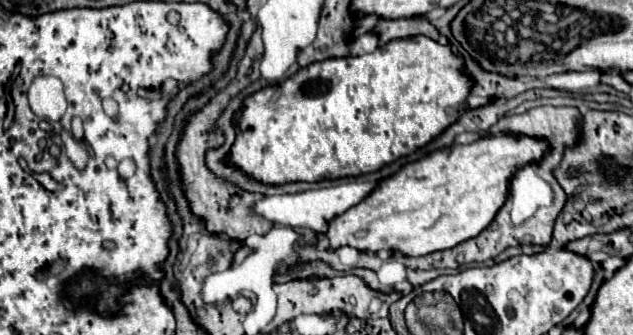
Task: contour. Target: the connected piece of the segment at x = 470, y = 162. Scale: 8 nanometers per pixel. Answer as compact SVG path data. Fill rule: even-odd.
M493 135L493 137L481 137L473 143L467 143L467 145L457 145L457 147L449 147L449 149L439 149L439 151L433 151L429 153L427 157L423 159L417 159L413 163L407 163L403 165L397 173L393 173L391 177L383 179L377 183L377 187L357 205L353 205L351 209L347 209L345 213L341 215L335 215L331 221L327 221L327 231L325 231L325 237L329 239L329 249L331 251L337 251L339 247L343 245L349 245L349 247L355 247L357 251L369 251L369 253L379 253L381 249L383 251L393 251L393 253L399 253L399 255L407 255L407 257L421 257L421 255L429 255L433 251L445 251L445 249L451 249L475 235L479 235L479 231L483 231L483 227L487 227L487 223L491 223L491 219L495 217L495 213L501 209L501 205L505 203L507 199L507 185L509 185L509 179L513 175L515 169L523 167L523 165L529 165L533 161L539 161L543 157L543 153L549 149L547 141L543 139L533 139L533 137L513 137L513 135Z

